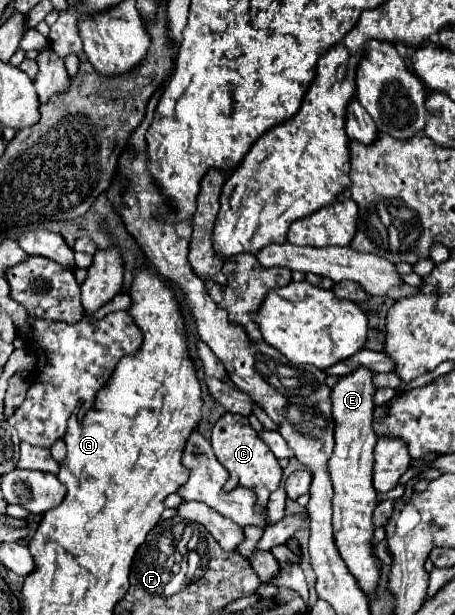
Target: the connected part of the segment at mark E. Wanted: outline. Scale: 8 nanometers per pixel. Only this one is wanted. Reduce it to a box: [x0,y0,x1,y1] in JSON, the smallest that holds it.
[329,366,379,594]

